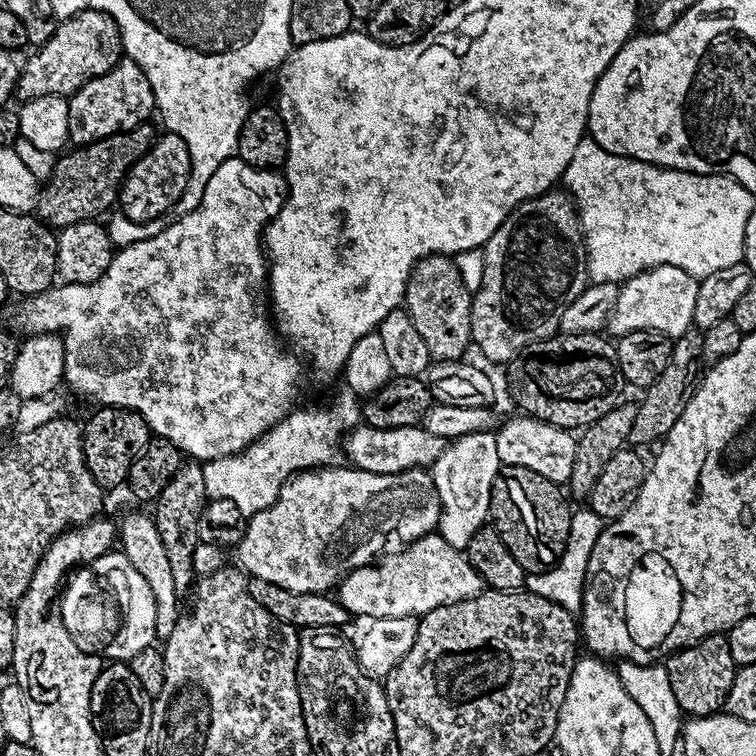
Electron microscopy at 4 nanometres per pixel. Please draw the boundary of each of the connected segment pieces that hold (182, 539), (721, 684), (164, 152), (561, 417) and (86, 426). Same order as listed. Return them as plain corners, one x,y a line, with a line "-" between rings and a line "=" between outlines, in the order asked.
191,458
185,459
174,474
174,478
170,478
170,482
166,482
166,490
162,490
162,494
154,501
154,519
158,526
158,534
162,538
162,546
166,546
166,559
170,562
170,575
174,578
174,586
177,593
184,594
193,587
194,573
192,563
194,562
194,550
202,542
202,525
200,516
204,513
204,505
207,504
209,498
207,496
205,479
203,478
203,463
197,462
=
717,634
682,648
667,657
666,667
670,674
670,686
674,686
674,698
678,698
681,713
693,716
711,716
724,707
730,686
736,677
738,665
730,655
727,635
=
165,131
164,137
153,139
148,147
148,153
128,172
123,184
118,189
118,204
123,215
134,222
159,220
165,214
171,213
174,202
182,198
192,173
190,150
186,146
183,136
=
595,332
557,334
520,351
506,368
508,392
519,411
546,424
580,430
615,408
622,387
616,345
602,337
=
100,406
97,409
97,412
82,424
84,457
90,474
94,474
101,488
111,490
119,484
121,487
127,481
130,462
134,462
134,458
138,458
138,454
146,446
150,438
150,429
148,423
129,408

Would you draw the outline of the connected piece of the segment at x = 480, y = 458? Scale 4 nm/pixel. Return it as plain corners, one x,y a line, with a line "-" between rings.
491,431
468,433
453,439
444,453
433,462
430,475
440,499
440,523
438,534
450,542
450,546
467,549
470,538
489,519
488,507
494,478
501,470
498,446

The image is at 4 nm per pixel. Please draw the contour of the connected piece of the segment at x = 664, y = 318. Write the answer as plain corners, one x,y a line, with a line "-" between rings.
658,266
632,276
619,285
617,301
608,316
607,331
619,338
630,331
660,332
675,338
693,327
694,301
698,299
697,277
678,270
678,266

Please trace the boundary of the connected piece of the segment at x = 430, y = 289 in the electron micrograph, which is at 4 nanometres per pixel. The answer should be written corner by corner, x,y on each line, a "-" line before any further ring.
427,256
412,267
404,291
403,307
410,314
418,334
426,342
433,361
459,361
472,344
472,298
474,292
462,282
452,256

